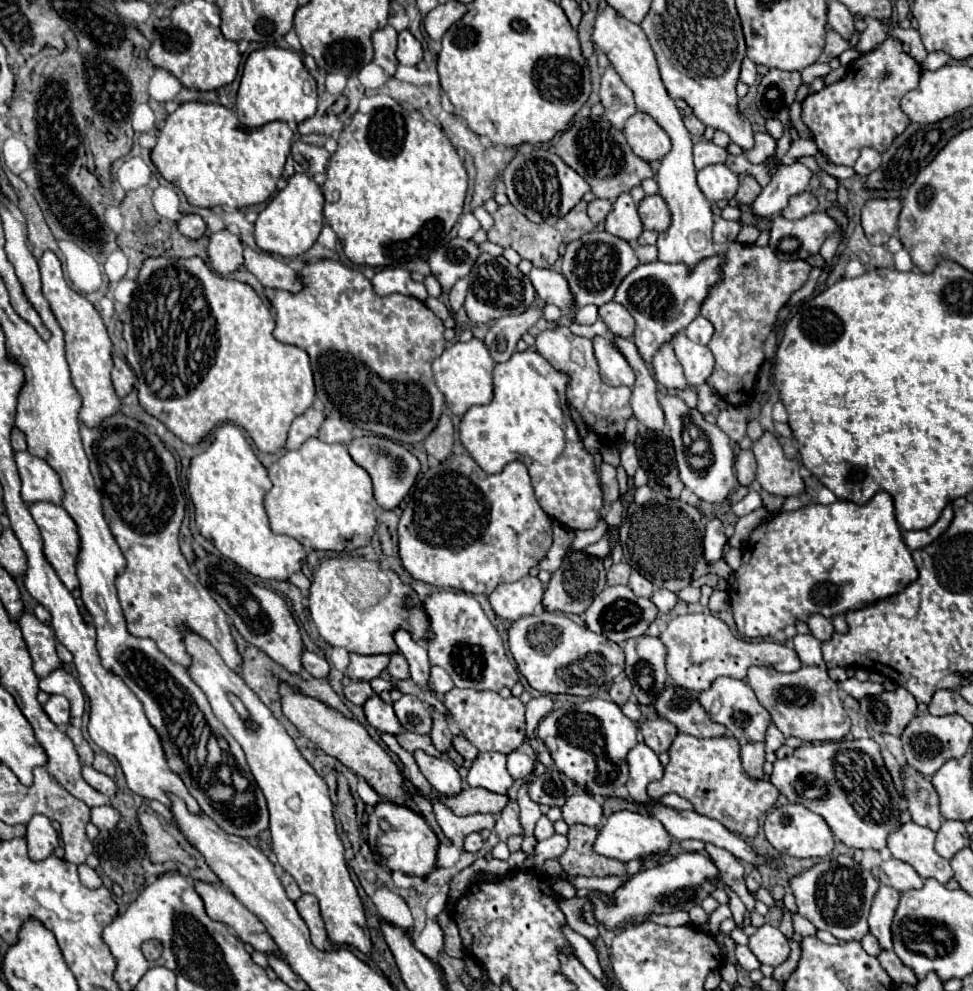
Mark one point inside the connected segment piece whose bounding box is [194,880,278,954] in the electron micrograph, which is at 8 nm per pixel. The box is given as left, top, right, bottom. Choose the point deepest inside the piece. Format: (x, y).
(220, 906)

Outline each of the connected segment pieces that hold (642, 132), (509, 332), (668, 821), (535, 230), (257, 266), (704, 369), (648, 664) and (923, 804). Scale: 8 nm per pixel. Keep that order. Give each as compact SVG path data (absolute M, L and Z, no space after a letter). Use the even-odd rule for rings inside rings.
M636 112L632 118L628 118L624 136L632 152L646 162L662 160L670 152L668 134L664 134L664 130L660 130L660 126L656 126L656 122L652 122L652 118L648 118L644 112Z
M530 306L526 312L516 316L498 318L494 326L488 330L484 344L492 356L494 362L506 362L514 350L516 342L542 318L542 310L536 306Z
M652 802L652 816L656 816L666 828L666 832L678 842L686 838L694 838L724 848L730 854L734 854L738 860L746 860L752 864L770 864L770 860L756 856L754 850L740 836L730 832L718 820L700 816L696 812L678 812L658 802Z
M580 200L564 218L560 218L556 224L534 224L528 218L524 218L524 214L520 214L512 204L506 206L498 206L498 210L492 214L494 218L494 226L488 232L488 240L502 246L502 248L514 248L520 258L530 260L536 268L550 268L558 258L558 248L560 244L570 244L572 240L580 238L582 234L588 234L596 228L596 224L588 218L586 214L586 202Z
M250 246L244 248L244 266L248 272L252 272L264 288L280 288L288 292L300 290L298 272L288 268L282 260L276 260L268 252L252 250Z
M684 332L676 334L676 338L672 338L670 344L684 368L688 384L694 388L704 384L714 368L714 356L708 350L708 346L692 342Z
M638 636L630 638L622 644L622 650L626 654L626 676L628 678L638 678L638 676L652 676L654 682L648 690L642 690L638 682L634 680L634 694L632 700L638 704L652 704L656 694L664 688L666 682L666 646L662 644L660 638L652 636Z
M902 774L904 778L904 796L910 800L908 810L916 824L926 826L934 832L938 832L942 824L942 816L936 802L936 792L932 790L932 784L922 774Z

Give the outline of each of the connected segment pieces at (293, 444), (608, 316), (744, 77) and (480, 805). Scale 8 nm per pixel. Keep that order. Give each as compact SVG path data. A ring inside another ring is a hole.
M308 408L304 414L300 414L292 426L290 426L290 432L288 432L288 440L286 440L286 450L296 450L300 448L308 438L316 436L320 426L324 422L324 414L314 410L314 408Z
M608 302L608 304L600 306L598 316L604 320L604 324L608 326L608 330L612 334L622 336L622 338L632 338L632 330L634 330L632 316L618 302Z
M744 58L744 62L742 62L742 70L740 70L740 82L744 82L744 84L754 84L756 82L756 64L750 60L750 58Z
M466 788L466 790L462 790L462 794L458 794L454 798L442 798L442 802L456 816L468 816L468 814L476 814L476 812L498 814L506 806L508 796L492 794L484 788Z

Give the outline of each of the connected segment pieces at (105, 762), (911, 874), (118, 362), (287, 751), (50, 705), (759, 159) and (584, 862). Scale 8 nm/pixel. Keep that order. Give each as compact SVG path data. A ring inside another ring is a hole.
M98 754L96 758L94 758L94 764L92 764L98 772L102 772L102 774L106 774L106 776L110 776L110 778L114 778L114 764L112 764L112 760L108 758L108 756L104 756L104 754Z
M890 858L890 860L882 862L880 866L872 868L872 874L880 884L890 886L898 892L904 892L910 888L920 888L924 884L924 880L916 874L916 870L912 870L912 866L896 860L896 858Z
M114 356L114 368L112 368L112 384L116 388L116 394L120 398L124 398L124 394L128 394L128 390L132 390L134 386L134 372L130 370L128 362L120 356Z
M186 630L184 632L184 638L182 638L184 646L186 646L186 652L190 654L192 662L188 666L188 674L192 676L192 680L204 690L210 706L212 706L212 712L214 716L226 726L226 730L236 738L236 742L242 746L244 754L246 754L246 762L260 786L260 790L264 792L266 796L266 802L268 802L268 810L270 810L270 840L272 840L272 850L278 858L278 864L296 880L296 884L300 886L302 892L306 894L314 894L320 902L320 916L324 920L324 926L326 926L326 932L328 932L328 938L334 942L334 944L348 944L348 946L354 946L358 948L360 952L364 954L370 954L370 948L372 948L372 940L370 940L370 934L368 934L368 928L366 928L366 916L364 916L364 908L362 908L362 902L360 902L360 896L358 896L358 890L354 886L354 882L350 880L350 872L346 868L346 860L344 860L344 846L338 838L338 832L336 832L336 824L334 824L334 806L332 806L332 800L330 800L330 794L328 794L328 786L324 782L324 778L320 774L316 774L316 770L308 764L308 760L300 754L300 750L296 748L294 740L288 736L288 732L284 730L284 726L276 720L276 716L264 706L264 702L260 702L260 698L252 692L252 688L246 686L244 678L230 670L224 660L220 658L220 654L214 650L214 646L210 642L206 642L202 636L198 636L196 632L190 632ZM228 694L234 694L238 696L246 710L248 710L248 720L240 718L240 714L234 710L234 706L230 704L228 700ZM298 796L300 800L300 806L298 810L294 812L294 808L288 806L288 800Z
M52 694L42 708L44 708L44 712L48 714L48 718L52 718L52 722L54 722L56 726L66 726L66 724L70 724L70 706L68 706L68 700L66 700L64 696Z
M760 132L754 136L754 146L750 150L746 150L744 154L752 164L762 164L774 152L776 152L776 140L770 138L766 132Z
M574 824L570 826L568 832L568 848L560 856L562 868L570 876L610 876L610 874L624 874L626 868L622 862L600 856L592 850L592 842L596 840L598 830L584 826L584 824Z

